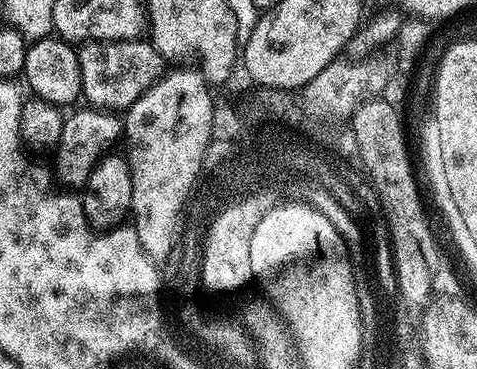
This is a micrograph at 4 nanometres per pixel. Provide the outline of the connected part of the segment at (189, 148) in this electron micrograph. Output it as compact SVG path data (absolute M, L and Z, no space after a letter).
M177 66L174 72L166 71L160 79L156 80L151 87L142 94L141 97L134 104L127 109L123 116L123 140L124 143L129 143L129 152L127 151L127 159L129 162L129 169L131 170L131 202L133 207L131 209L131 224L137 229L137 237L143 246L143 250L149 256L160 258L176 250L177 244L173 239L181 232L181 209L186 207L186 202L182 199L185 196L186 188L189 184L201 175L200 164L203 162L204 151L207 150L208 139L211 138L212 114L215 101L214 94L211 91L211 86L205 81L205 76L196 67L181 68L185 66Z

